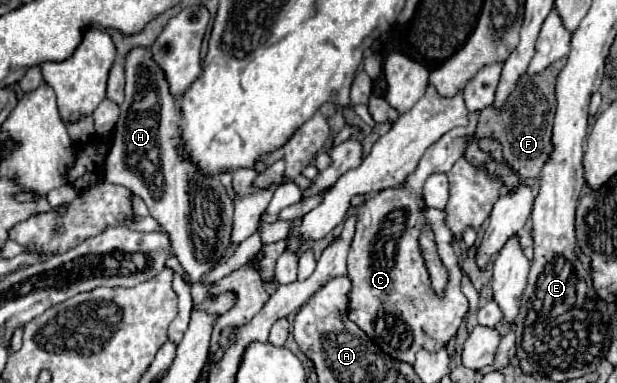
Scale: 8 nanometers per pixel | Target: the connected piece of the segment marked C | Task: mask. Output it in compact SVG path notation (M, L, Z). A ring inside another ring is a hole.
M479 112L469 114L469 126L453 128L447 132L439 142L429 146L423 154L417 170L405 178L395 188L387 188L367 200L363 206L357 208L357 230L349 250L349 278L353 282L351 302L349 302L349 318L391 358L399 358L401 362L413 364L415 354L421 350L421 324L439 324L423 328L423 348L439 350L445 346L449 338L455 335L465 310L467 298L459 288L461 282L461 268L459 258L453 248L453 234L447 230L447 214L441 210L431 210L423 202L423 182L427 176L435 172L449 172L451 166L463 156L465 150L465 136L473 136ZM423 226L429 226L435 234L437 254L443 266L449 272L447 290L443 294L435 294L431 290L431 278L427 274L427 266L423 262L423 252L419 246L419 236Z

